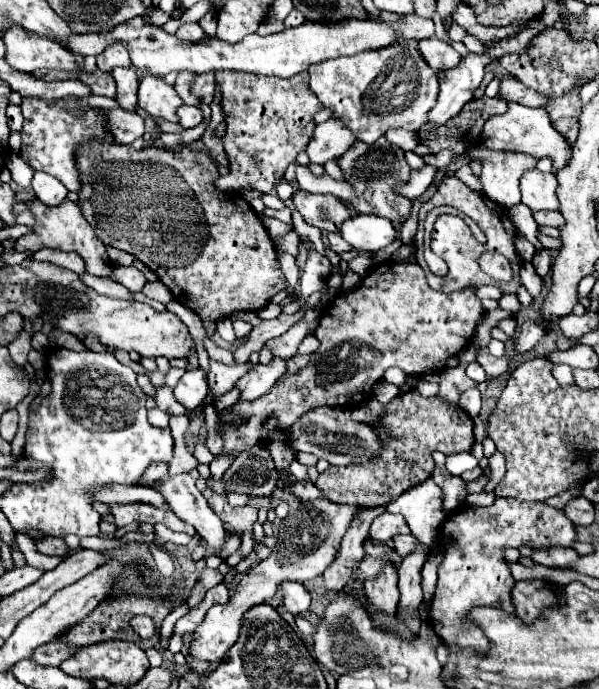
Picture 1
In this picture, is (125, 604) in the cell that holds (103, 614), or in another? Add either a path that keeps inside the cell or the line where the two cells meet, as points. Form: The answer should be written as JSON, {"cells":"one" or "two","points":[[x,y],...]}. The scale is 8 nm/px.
{"cells":"one","points":[[114,611]]}

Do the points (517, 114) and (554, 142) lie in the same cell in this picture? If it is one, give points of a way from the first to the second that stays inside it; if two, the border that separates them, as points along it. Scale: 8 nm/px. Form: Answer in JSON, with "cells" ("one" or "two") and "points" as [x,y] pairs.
{"cells":"one","points":[[537,122]]}

